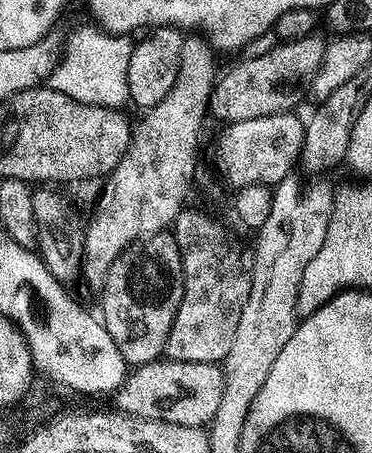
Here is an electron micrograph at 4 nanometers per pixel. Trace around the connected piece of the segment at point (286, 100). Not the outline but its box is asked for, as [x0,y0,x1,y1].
[209,31,326,123]

